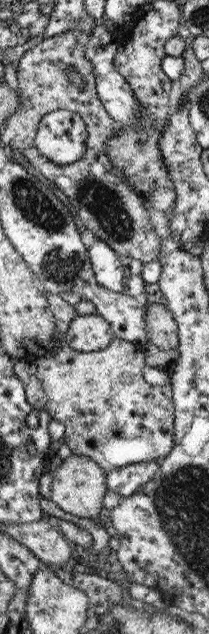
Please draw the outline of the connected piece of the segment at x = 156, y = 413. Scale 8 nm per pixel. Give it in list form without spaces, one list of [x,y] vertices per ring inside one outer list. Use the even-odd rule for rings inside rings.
[[[114,337],[111,344],[97,352],[83,352],[64,344],[55,353],[37,358],[37,378],[43,392],[49,397],[45,404],[52,420],[59,420],[65,426],[65,444],[73,454],[94,460],[103,472],[127,465],[146,463],[153,459],[162,460],[175,446],[174,402],[171,373],[173,365],[167,367],[169,383],[162,386],[149,384],[143,376],[145,353],[140,343],[127,342]]]

